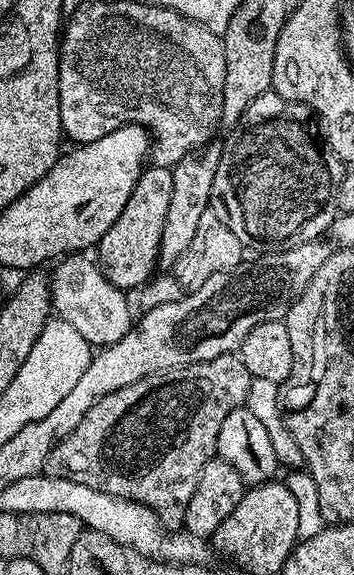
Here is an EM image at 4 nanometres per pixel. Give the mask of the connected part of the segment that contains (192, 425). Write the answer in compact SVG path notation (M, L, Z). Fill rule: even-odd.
M232 354L146 376L144 380L111 392L97 401L85 418L81 418L81 426L49 454L46 475L69 478L81 482L81 486L93 486L93 490L135 500L153 509L164 528L182 529L189 498L193 498L193 490L197 490L197 478L201 478L201 470L216 455L221 422L225 422L233 410L246 405L252 379L242 356Z

